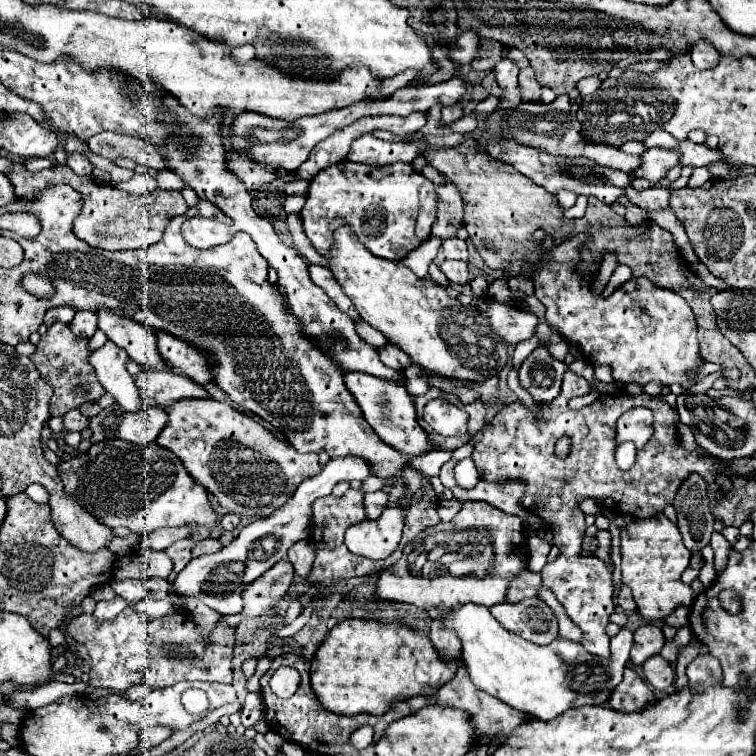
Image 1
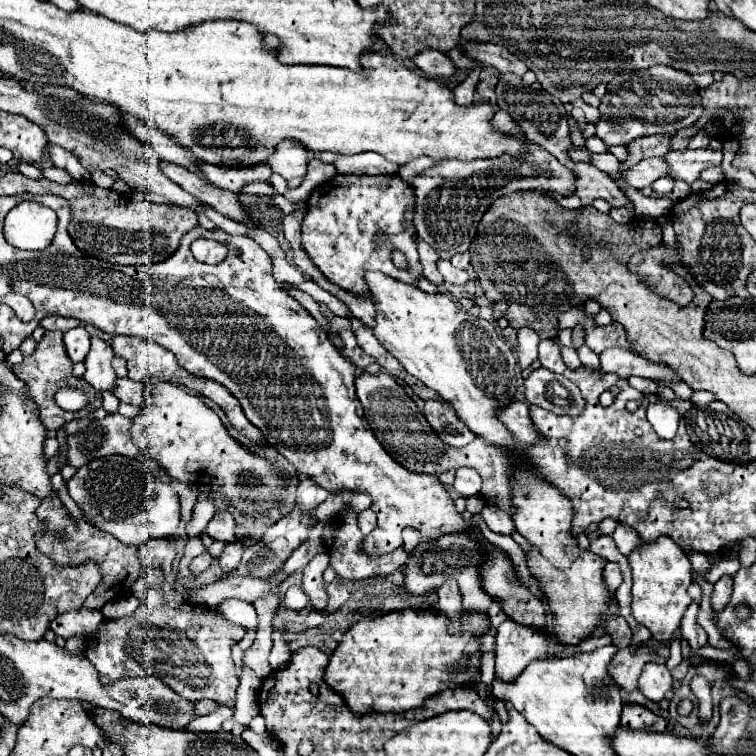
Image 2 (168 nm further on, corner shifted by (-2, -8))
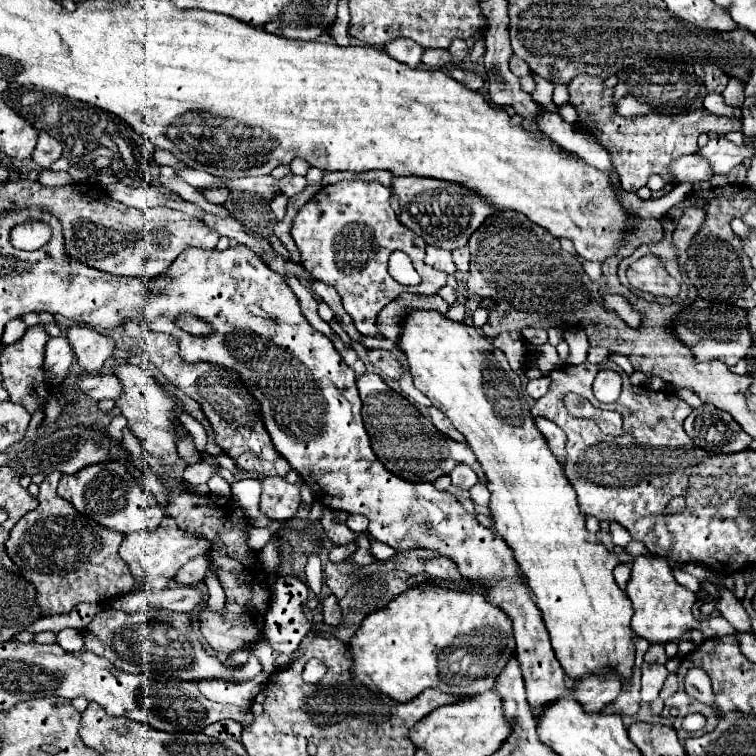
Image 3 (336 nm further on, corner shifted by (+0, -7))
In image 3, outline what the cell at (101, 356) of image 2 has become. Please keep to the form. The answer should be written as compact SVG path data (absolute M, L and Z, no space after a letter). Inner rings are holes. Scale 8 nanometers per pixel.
M73 326L65 332L65 336L77 354L79 366L87 374L97 374L115 350L115 340L109 334L101 334L87 326Z

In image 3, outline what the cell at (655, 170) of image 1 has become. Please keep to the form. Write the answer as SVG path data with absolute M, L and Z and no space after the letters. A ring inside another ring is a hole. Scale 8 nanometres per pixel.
M725 138L709 140L709 144L699 148L695 154L703 156L711 164L713 174L727 174L745 158L753 158L753 150L749 146L735 146Z

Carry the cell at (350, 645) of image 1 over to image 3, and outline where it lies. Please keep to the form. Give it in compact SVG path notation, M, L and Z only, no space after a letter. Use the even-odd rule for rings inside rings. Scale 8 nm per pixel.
M421 584L391 600L387 608L369 614L351 638L347 650L353 660L353 680L405 704L427 688L439 688L455 696L473 696L491 690L497 674L515 650L515 640L507 614L489 604L477 590L449 590L445 586Z

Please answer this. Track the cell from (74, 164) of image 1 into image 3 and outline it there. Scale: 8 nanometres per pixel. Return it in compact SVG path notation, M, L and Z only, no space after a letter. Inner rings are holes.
M39 132L39 140L33 152L33 160L41 166L41 168L49 168L57 158L61 156L61 144L49 136L47 132Z

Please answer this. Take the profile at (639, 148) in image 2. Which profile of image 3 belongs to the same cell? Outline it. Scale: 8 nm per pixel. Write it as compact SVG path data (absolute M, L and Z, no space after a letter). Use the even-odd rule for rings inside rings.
M577 76L569 84L569 94L571 104L577 110L578 125L593 134L611 152L611 162L619 172L621 186L629 192L635 192L641 186L645 186L651 174L659 174L663 176L663 180L671 182L671 178L667 176L667 164L679 156L697 152L697 136L701 132L725 134L731 130L741 130L741 120L719 118L709 114L707 110L695 110L691 114L681 116L649 114L643 118L621 118L617 116L613 106L613 90L603 88L603 80L595 76Z

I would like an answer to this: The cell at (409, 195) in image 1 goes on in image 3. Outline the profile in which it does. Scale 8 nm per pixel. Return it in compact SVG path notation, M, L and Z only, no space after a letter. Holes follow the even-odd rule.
M351 180L351 182L337 182L331 186L323 186L295 216L293 220L293 240L301 252L301 264L305 266L307 272L311 272L317 280L333 286L341 300L343 300L343 308L347 310L347 314L353 318L357 330L363 336L379 336L377 328L375 328L375 318L379 314L379 310L383 306L387 306L391 300L395 300L397 296L401 296L403 292L411 292L411 294L437 294L437 290L441 286L445 286L447 274L441 270L435 270L431 266L427 266L425 260L425 240L411 234L409 228L401 226L399 220L395 218L395 212L389 204L389 194L387 188L381 186L379 182L365 182L365 180ZM393 250L403 250L407 252L407 256L411 258L415 270L419 272L419 276L423 278L421 284L417 286L403 286L399 282L395 282L389 272L387 272L387 262L389 262L389 254Z

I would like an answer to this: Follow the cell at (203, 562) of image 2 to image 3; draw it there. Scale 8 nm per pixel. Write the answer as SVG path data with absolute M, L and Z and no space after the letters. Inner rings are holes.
M195 556L195 558L191 558L183 568L179 568L175 580L177 580L179 584L183 584L183 586L197 584L197 582L203 580L205 572L207 572L207 560L205 560L203 556Z

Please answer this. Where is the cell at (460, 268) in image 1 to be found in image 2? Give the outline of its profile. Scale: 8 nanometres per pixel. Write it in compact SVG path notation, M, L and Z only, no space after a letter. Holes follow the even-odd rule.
M439 259L439 261L437 261L437 269L439 269L439 273L445 277L447 283L453 283L453 285L465 285L465 283L469 281L467 271L455 269L455 267L451 265L449 259Z

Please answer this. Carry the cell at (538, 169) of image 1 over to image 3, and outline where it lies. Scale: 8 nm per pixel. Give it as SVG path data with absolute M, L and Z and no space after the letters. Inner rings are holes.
M399 176L393 178L393 188L401 202L401 222L427 244L445 250L457 250L465 246L483 220L495 212L487 200L475 196L475 192L463 188L463 184L447 184L445 180L431 180L425 176Z

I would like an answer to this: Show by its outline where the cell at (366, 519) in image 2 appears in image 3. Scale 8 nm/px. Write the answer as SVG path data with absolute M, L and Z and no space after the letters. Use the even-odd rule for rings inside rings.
M351 514L345 524L347 524L353 532L367 532L369 520L367 520L367 516L363 516L363 514Z

